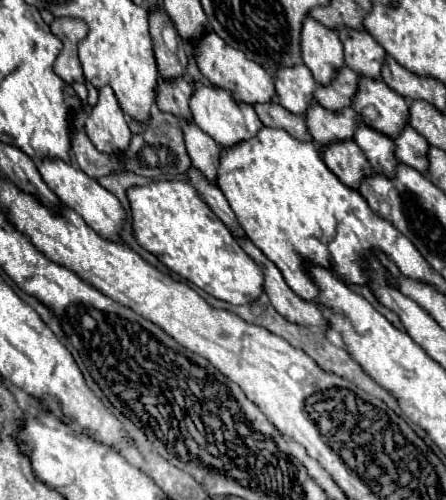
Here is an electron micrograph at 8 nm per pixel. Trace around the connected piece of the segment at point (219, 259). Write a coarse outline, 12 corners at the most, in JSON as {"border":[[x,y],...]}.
{"border":[[189,182],[127,190],[137,242],[229,304],[263,270]]}

